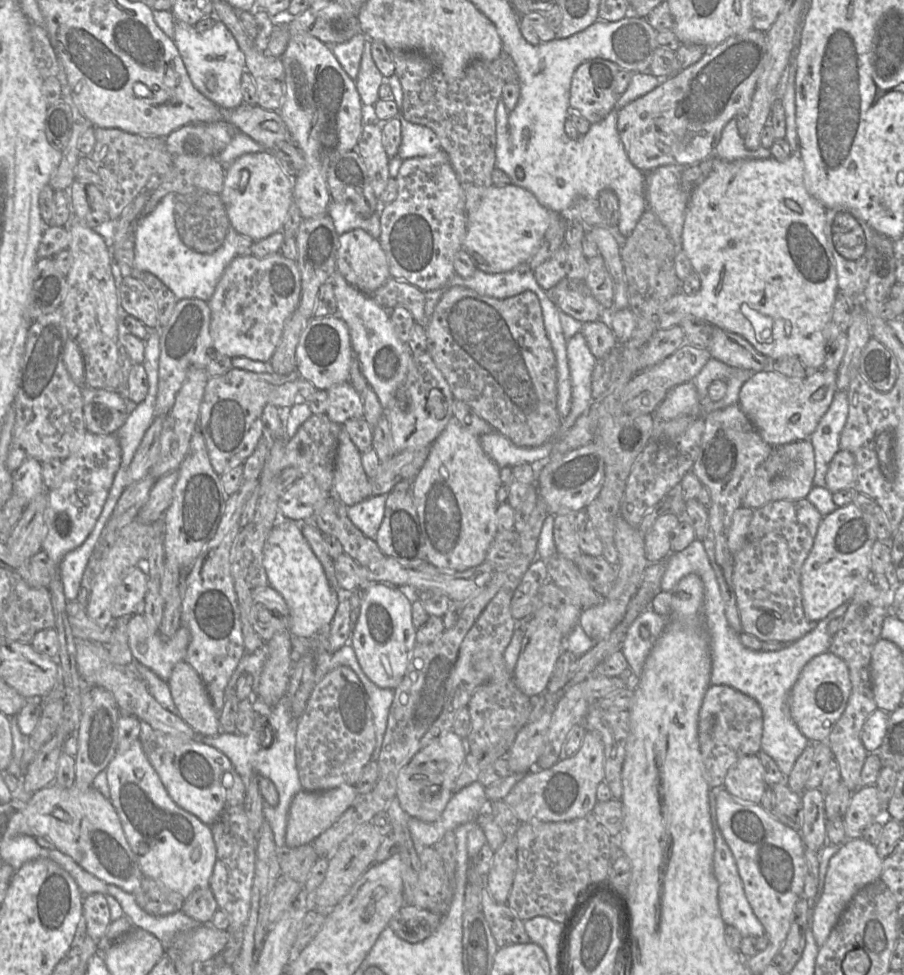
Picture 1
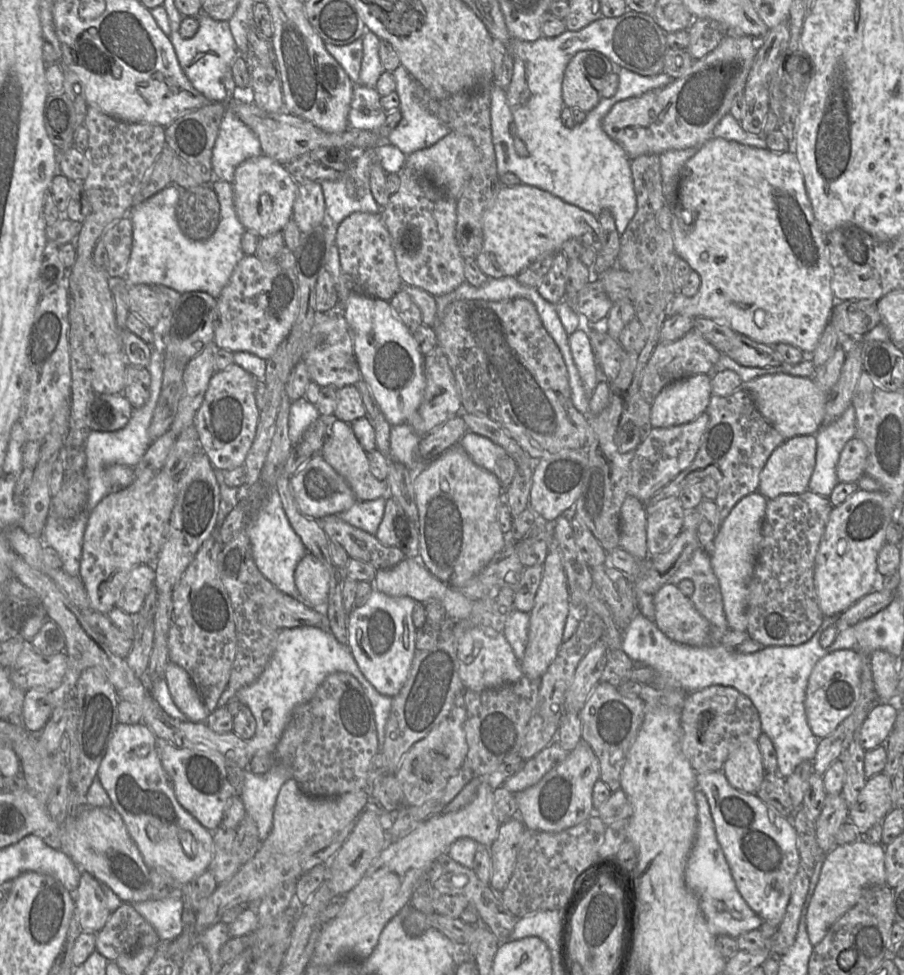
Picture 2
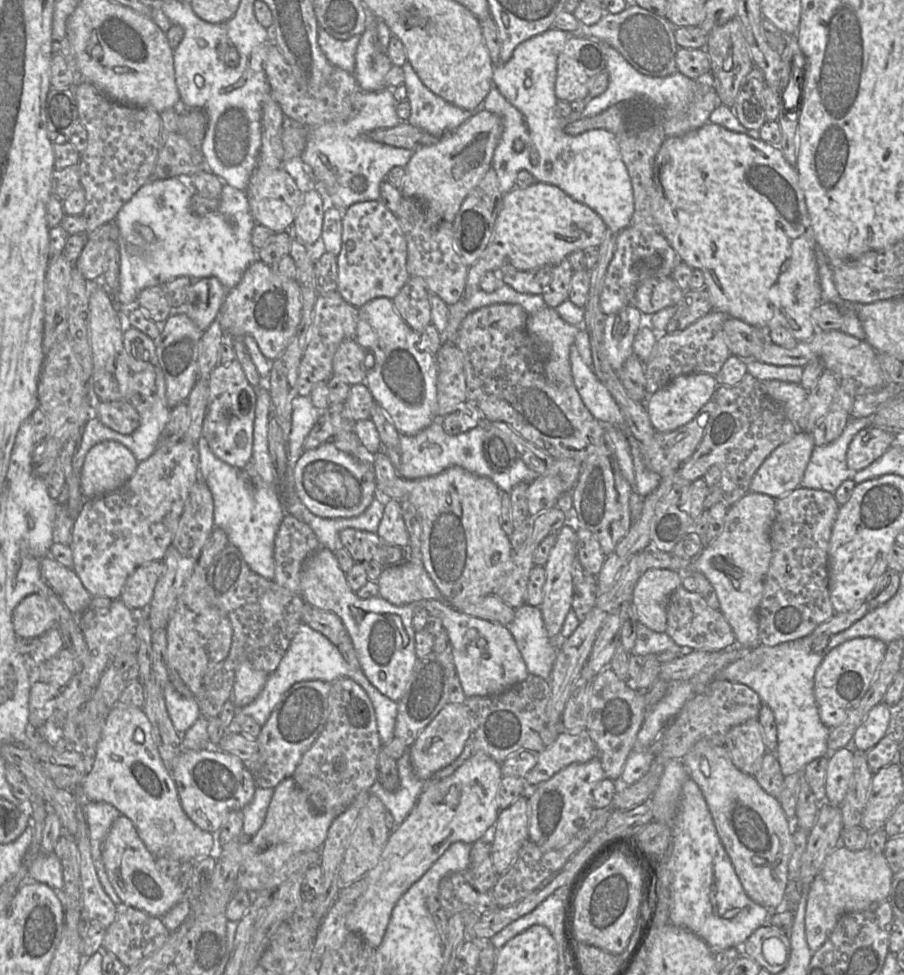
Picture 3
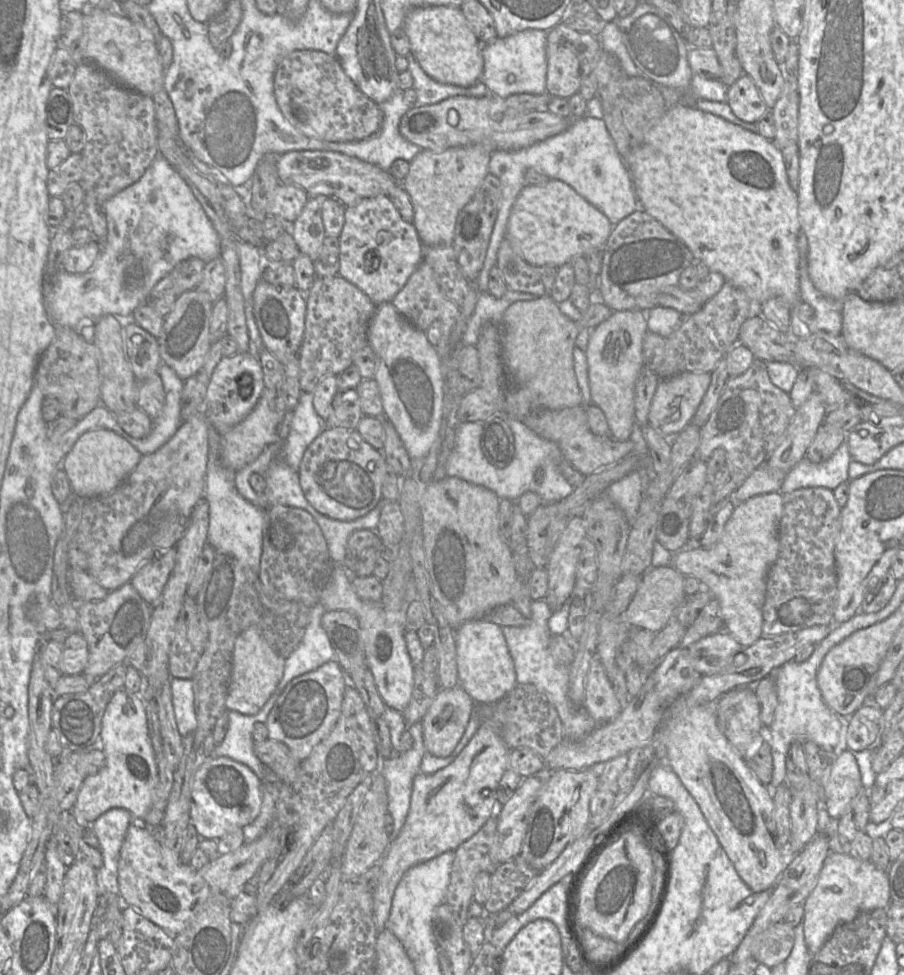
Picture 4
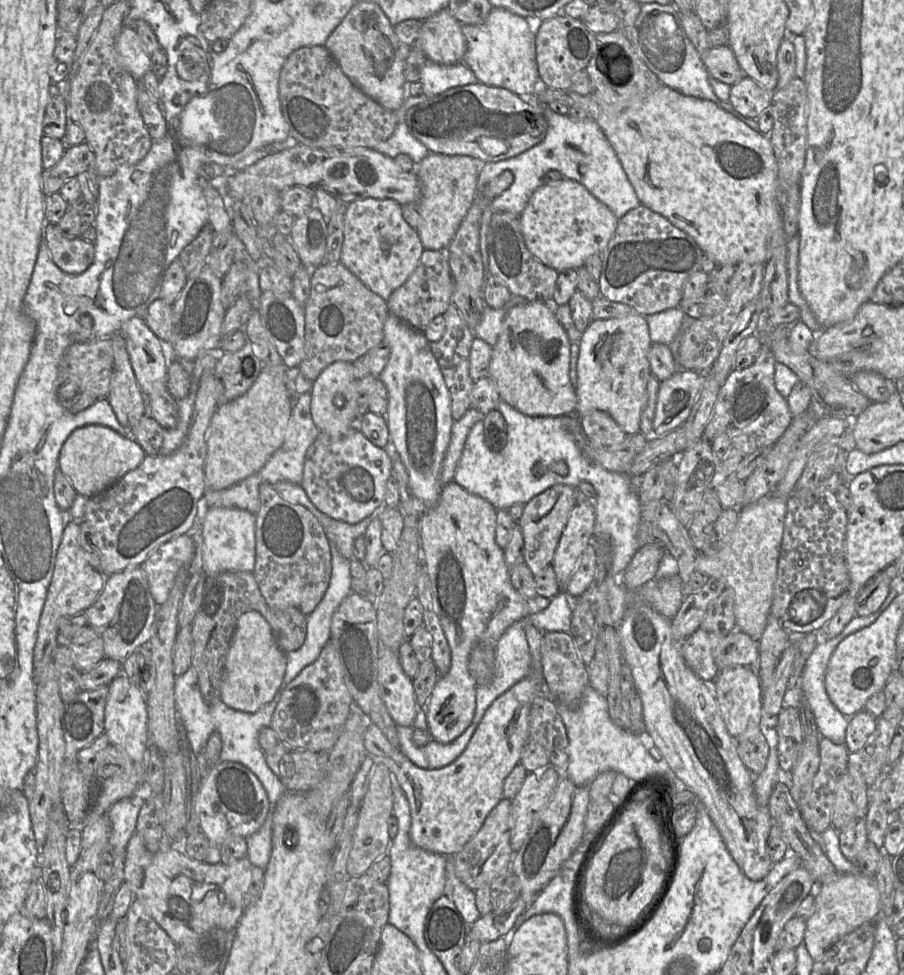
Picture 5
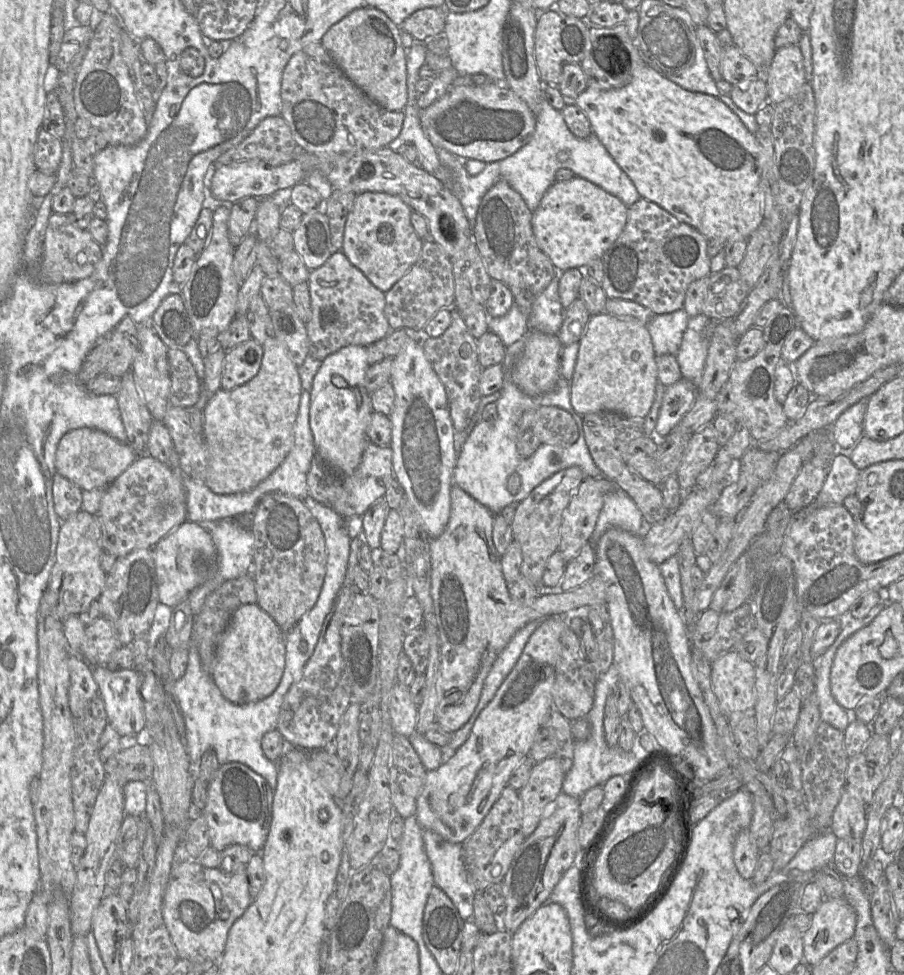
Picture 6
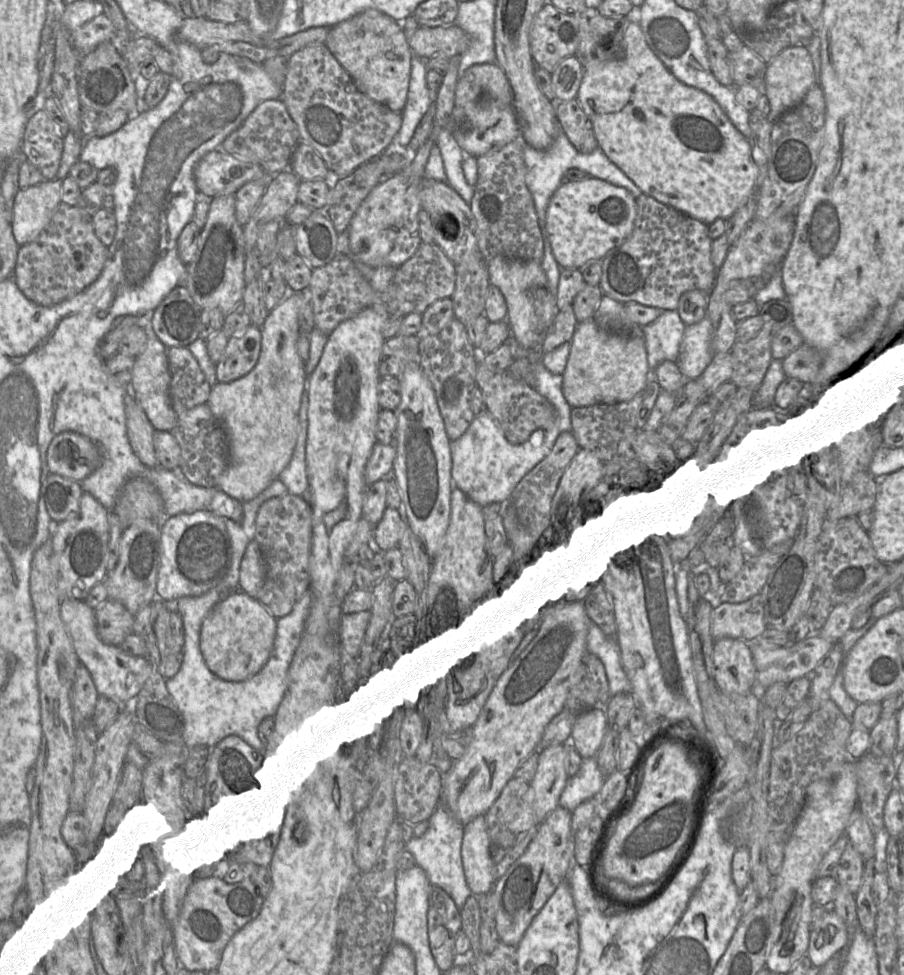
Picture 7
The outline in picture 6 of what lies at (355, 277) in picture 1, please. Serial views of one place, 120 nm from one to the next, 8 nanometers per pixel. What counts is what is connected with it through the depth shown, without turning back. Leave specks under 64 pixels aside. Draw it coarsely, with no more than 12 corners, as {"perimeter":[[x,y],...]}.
{"perimeter":[[364,192],[341,251],[383,293],[424,240],[398,196]]}

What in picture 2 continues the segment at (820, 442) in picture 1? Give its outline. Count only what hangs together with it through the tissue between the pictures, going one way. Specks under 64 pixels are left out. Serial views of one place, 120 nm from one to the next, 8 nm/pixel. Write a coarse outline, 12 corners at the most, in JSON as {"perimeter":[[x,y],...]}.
{"perimeter":[[850,405],[816,438],[808,491],[829,498],[839,483],[836,468],[856,435]]}

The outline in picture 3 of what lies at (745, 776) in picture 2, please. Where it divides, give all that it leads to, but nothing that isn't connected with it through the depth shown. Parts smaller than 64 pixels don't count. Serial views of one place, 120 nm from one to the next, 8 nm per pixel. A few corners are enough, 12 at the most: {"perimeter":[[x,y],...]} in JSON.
{"perimeter":[[758,718],[730,728],[725,748],[754,776],[767,752]]}

